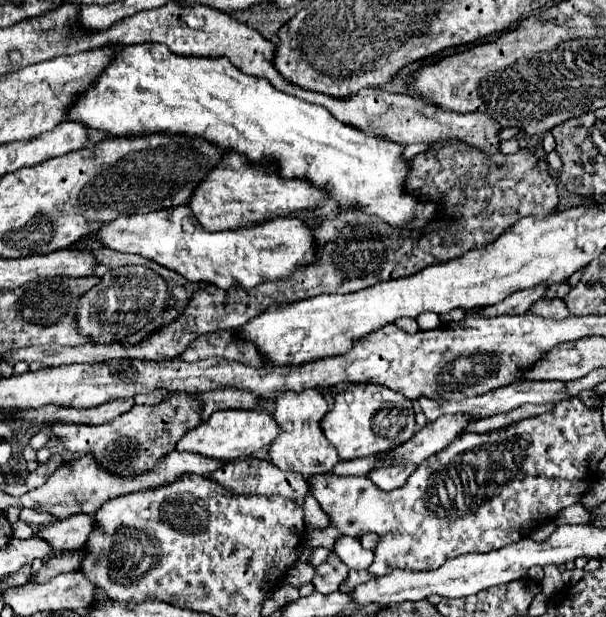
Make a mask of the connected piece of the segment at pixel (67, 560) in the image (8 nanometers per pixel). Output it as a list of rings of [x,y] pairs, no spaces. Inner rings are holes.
[[[82,549],[80,551],[74,551],[74,553],[62,553],[62,555],[54,555],[50,559],[46,559],[46,563],[32,573],[30,581],[34,583],[44,583],[48,581],[50,577],[54,575],[60,575],[60,573],[68,573],[68,571],[76,571],[80,567],[80,561],[82,561]]]

